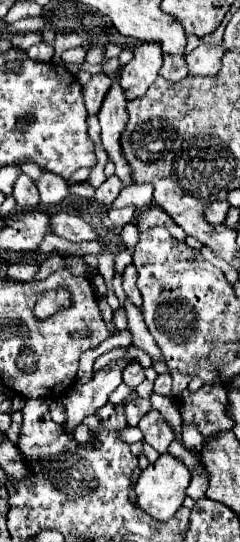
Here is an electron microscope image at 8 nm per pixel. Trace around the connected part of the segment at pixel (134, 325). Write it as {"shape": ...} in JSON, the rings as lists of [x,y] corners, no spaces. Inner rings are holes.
{"shape":[[[129,300],[125,302],[125,310],[127,310],[127,318],[129,318],[127,330],[129,330],[131,336],[133,336],[133,344],[139,346],[139,348],[143,348],[143,350],[153,358],[153,366],[155,366],[155,370],[157,370],[159,374],[167,372],[165,360],[161,360],[161,352],[157,350],[157,344],[155,344],[153,336],[149,334],[149,330],[145,328],[145,324],[141,322],[141,316],[143,316],[141,310],[139,310],[137,306],[133,306]]]}

